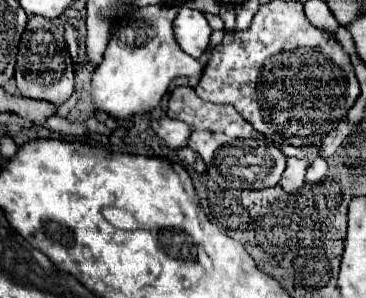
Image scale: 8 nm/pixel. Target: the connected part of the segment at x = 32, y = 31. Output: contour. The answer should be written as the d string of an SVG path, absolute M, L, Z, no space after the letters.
M30 17L26 31L20 41L18 57L16 57L16 85L22 97L28 99L38 99L38 101L48 101L52 105L62 105L68 101L68 97L74 91L74 69L72 69L72 59L68 53L68 45L64 41L62 29L56 21L44 19L44 17Z

